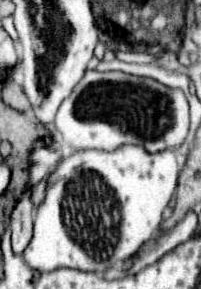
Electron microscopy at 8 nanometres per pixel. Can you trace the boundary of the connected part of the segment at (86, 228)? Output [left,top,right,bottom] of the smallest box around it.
[22,145,180,273]

